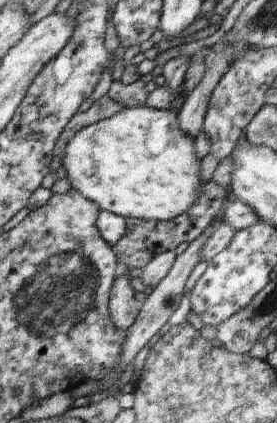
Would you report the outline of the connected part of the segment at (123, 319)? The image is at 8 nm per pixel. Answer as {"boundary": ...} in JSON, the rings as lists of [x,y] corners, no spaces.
{"boundary":[[[120,267],[120,275],[114,283],[114,289],[110,291],[110,303],[108,303],[108,309],[110,309],[110,317],[114,321],[114,327],[126,331],[136,315],[138,315],[138,307],[140,303],[134,301],[134,291],[130,287],[130,279],[134,277],[136,273],[128,271],[126,267]]]}

